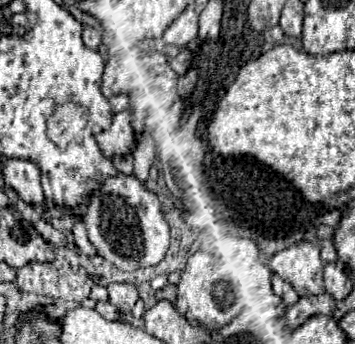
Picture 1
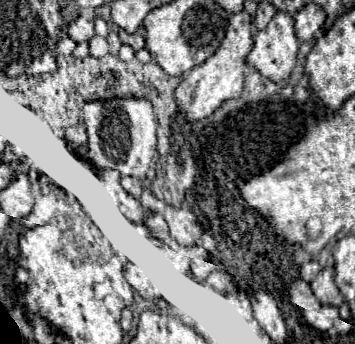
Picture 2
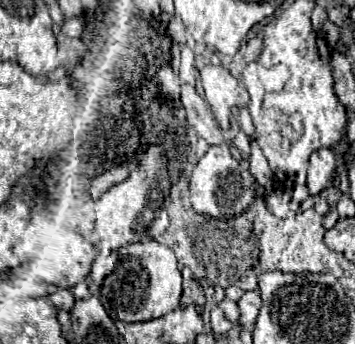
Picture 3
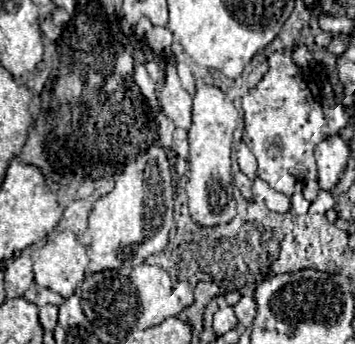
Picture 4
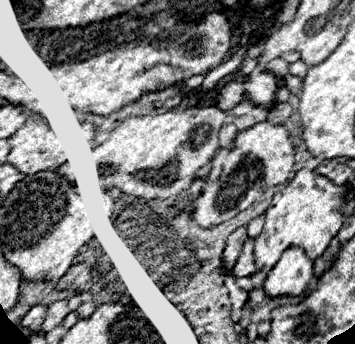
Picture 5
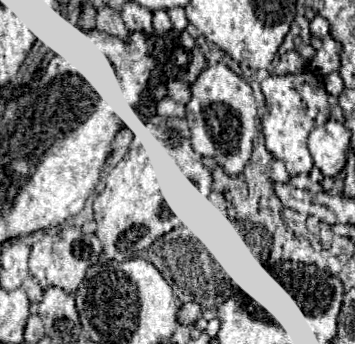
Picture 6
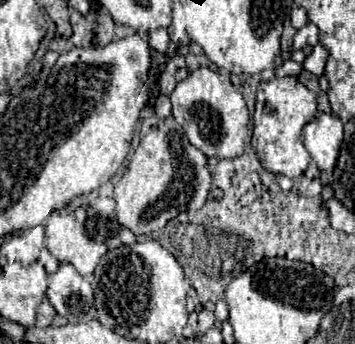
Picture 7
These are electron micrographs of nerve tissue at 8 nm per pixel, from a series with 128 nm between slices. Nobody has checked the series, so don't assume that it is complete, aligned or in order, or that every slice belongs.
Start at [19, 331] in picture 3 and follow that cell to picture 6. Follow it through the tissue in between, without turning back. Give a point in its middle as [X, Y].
[2, 315]

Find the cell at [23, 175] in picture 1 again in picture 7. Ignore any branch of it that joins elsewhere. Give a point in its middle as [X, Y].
[323, 136]

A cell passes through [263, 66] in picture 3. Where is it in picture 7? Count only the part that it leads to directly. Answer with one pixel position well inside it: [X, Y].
[282, 105]

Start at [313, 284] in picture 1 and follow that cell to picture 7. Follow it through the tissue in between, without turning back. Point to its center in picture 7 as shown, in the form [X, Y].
[80, 238]

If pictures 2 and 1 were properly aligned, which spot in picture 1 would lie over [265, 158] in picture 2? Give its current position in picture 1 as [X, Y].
[261, 156]

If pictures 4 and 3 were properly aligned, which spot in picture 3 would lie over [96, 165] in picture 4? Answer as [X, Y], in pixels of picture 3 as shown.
[98, 142]

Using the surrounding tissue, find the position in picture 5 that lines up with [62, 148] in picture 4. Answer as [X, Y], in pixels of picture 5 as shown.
[153, 60]

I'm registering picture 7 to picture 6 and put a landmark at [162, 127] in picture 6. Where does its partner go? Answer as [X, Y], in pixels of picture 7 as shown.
[160, 124]

